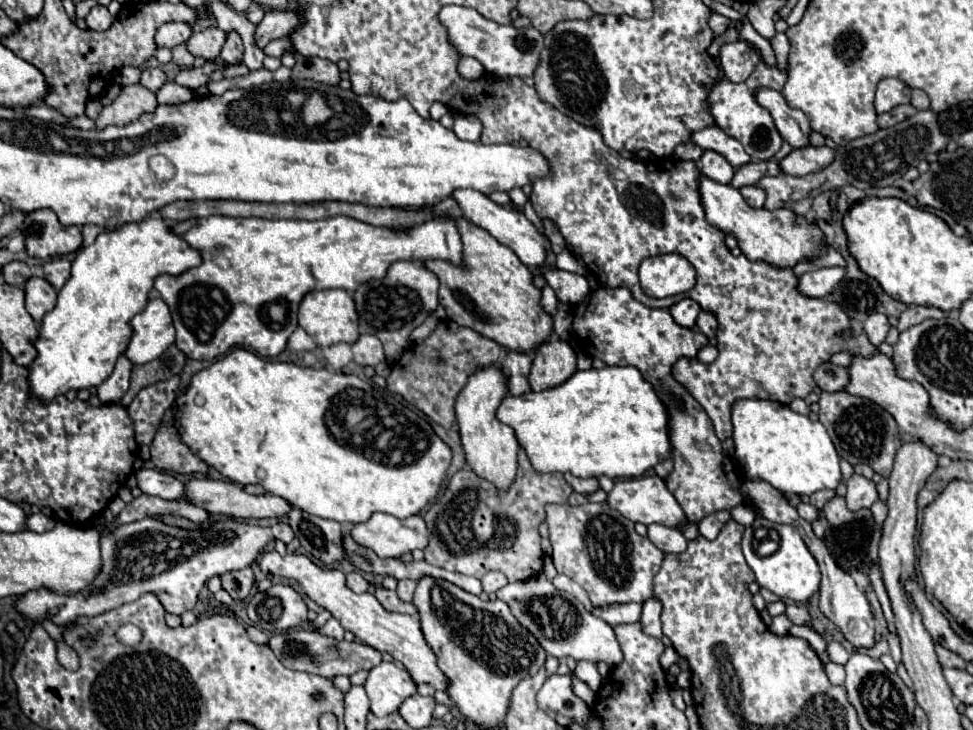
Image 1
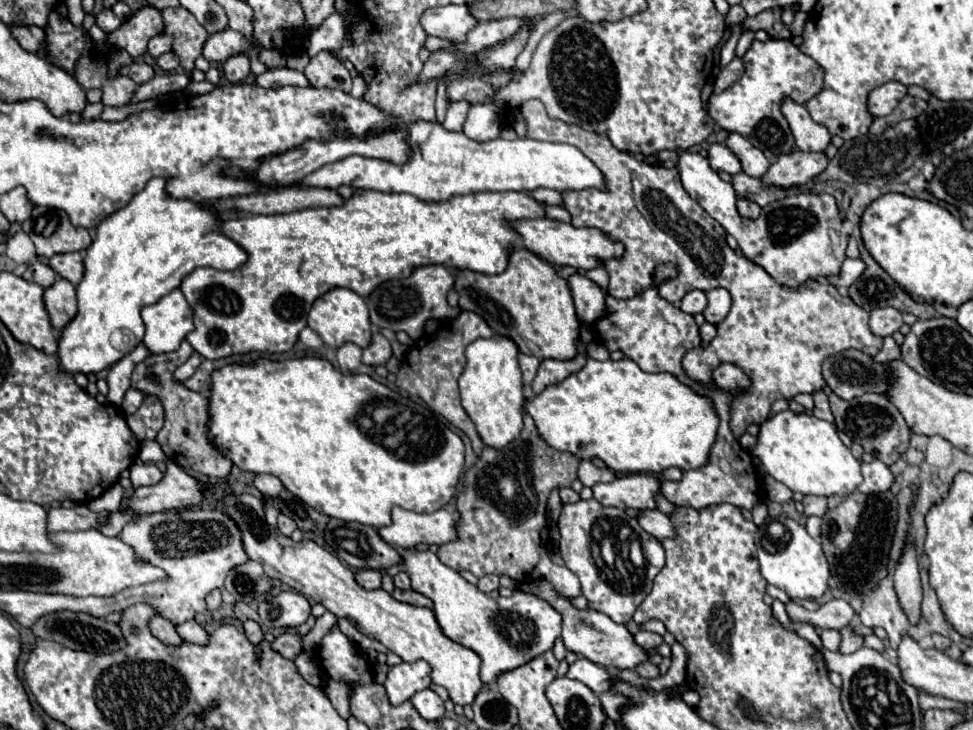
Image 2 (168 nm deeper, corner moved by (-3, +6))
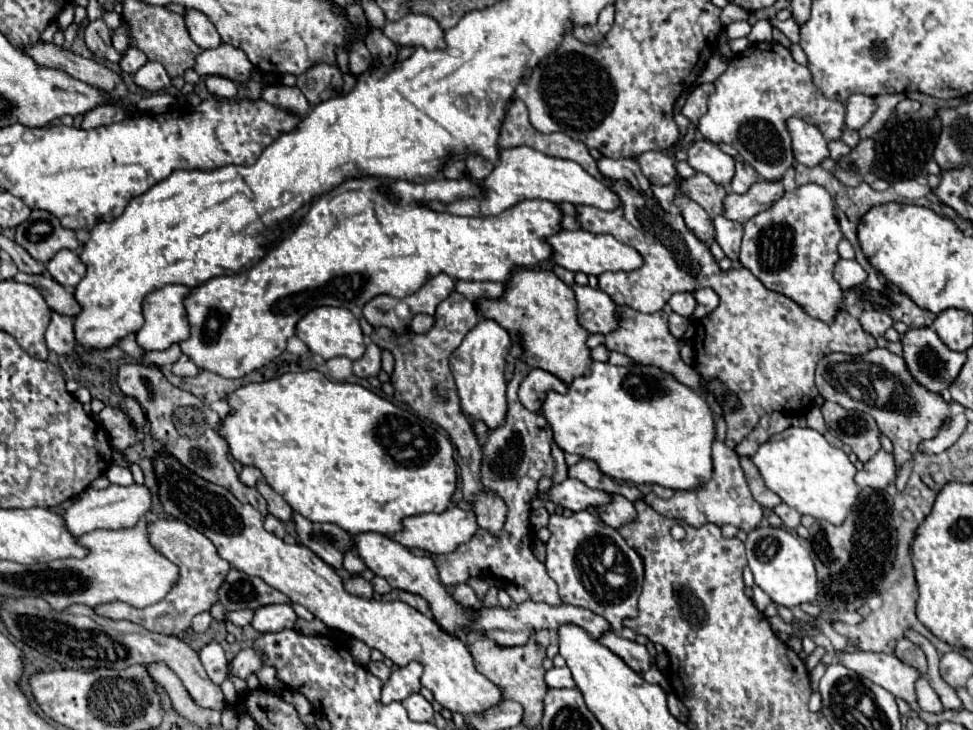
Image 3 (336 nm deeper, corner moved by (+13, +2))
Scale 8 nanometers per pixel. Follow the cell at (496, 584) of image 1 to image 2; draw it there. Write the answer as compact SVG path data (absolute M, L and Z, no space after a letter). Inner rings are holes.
M484 575L484 577L480 577L480 581L478 581L478 589L484 591L484 593L496 591L498 587L500 587L500 577L498 577L498 575Z

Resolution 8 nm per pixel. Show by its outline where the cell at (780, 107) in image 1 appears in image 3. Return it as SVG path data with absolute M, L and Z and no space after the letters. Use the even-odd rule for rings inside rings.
M788 119L788 131L792 133L792 151L798 163L806 167L816 167L830 157L828 141L810 123L802 119Z

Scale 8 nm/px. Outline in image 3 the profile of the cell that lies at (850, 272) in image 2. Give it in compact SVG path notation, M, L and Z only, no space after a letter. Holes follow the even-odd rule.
M840 259L836 263L836 269L834 269L834 277L836 281L840 283L840 287L846 291L846 289L852 289L856 285L862 285L866 281L866 271L860 267L860 263L856 259Z

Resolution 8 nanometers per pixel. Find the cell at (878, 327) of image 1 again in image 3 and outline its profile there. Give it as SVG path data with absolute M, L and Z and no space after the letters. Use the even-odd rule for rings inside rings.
M864 311L860 317L862 327L872 335L872 337L882 337L888 327L892 327L892 317L880 311Z

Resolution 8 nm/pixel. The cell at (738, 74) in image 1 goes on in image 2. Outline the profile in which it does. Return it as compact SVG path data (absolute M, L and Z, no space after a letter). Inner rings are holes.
M734 57L734 59L720 71L720 75L716 77L716 81L714 81L714 93L720 93L720 91L724 91L726 87L734 85L742 75L744 75L744 61L742 61L742 57Z

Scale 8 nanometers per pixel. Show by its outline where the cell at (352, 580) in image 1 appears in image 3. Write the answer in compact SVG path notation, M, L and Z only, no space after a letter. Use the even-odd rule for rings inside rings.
M350 577L346 583L344 583L346 591L352 593L352 595L358 595L358 597L364 597L364 599L372 599L374 591L372 591L372 585L362 579L362 577Z

